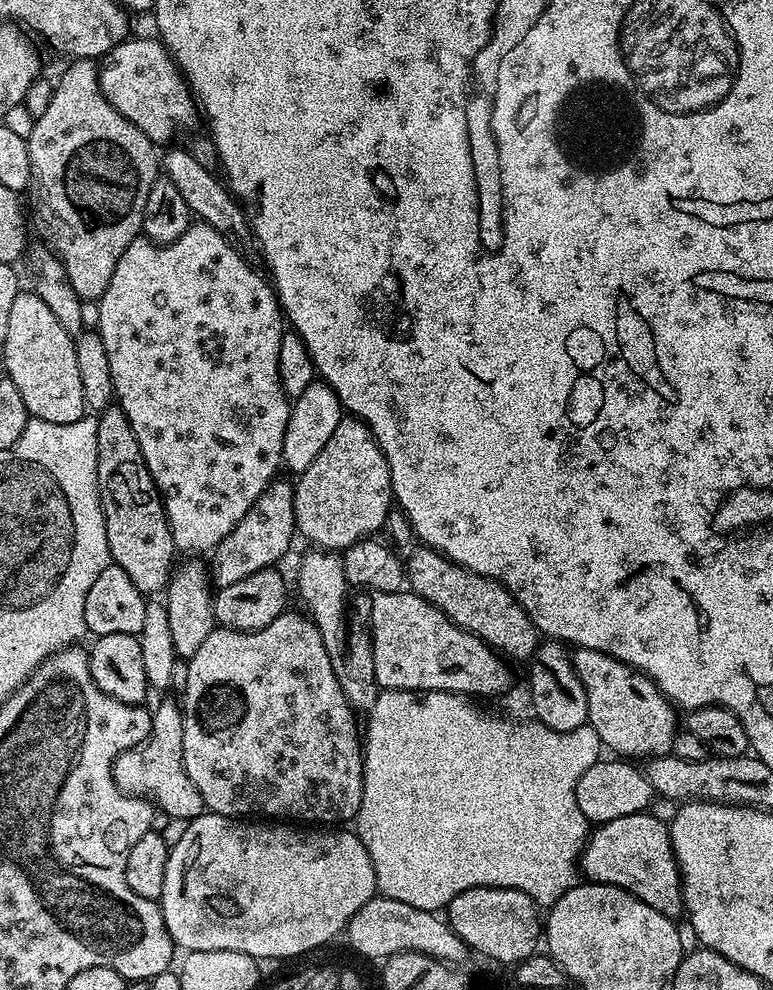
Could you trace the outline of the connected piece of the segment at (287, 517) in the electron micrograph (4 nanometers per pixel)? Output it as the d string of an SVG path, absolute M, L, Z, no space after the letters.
M274 479L259 496L246 516L213 549L208 561L211 583L219 589L234 585L242 578L257 573L258 570L273 567L290 548L292 538L296 536L295 487L291 481Z

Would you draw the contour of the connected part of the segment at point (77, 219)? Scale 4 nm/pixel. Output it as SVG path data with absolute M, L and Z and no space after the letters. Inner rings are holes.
M73 59L69 64L72 65L61 74L60 81L55 81L49 106L40 117L33 119L32 129L26 138L30 150L30 182L26 200L36 204L36 228L40 231L41 238L45 240L41 241L53 255L59 257L62 266L65 267L66 276L70 280L70 286L84 302L89 302L89 300L96 302L106 290L106 286L110 286L114 266L118 266L118 258L122 258L126 246L130 246L130 242L134 242L141 235L142 214L146 210L146 194L150 194L150 186L154 186L158 175L158 148L150 138L146 138L146 134L142 134L142 130L138 130L138 126L134 126L134 122L122 118L122 114L118 114L118 110L110 106L110 102L100 89L100 70L96 60Z

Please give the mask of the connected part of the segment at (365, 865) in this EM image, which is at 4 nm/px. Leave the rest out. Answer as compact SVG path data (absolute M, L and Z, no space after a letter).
M207 810L198 818L188 821L186 834L182 834L182 838L178 838L178 842L171 845L166 862L166 882L162 882L162 894L158 901L173 945L177 949L184 948L185 953L230 950L264 962L288 960L291 956L300 956L303 952L312 952L315 948L330 943L339 932L341 935L347 929L350 918L354 918L354 914L358 914L358 910L362 910L362 906L366 906L366 902L370 902L373 896L377 895L374 862L370 862L366 846L362 846L355 831L340 831L344 830L309 830L304 826L293 827L288 822L249 822L244 818L219 816L217 812Z

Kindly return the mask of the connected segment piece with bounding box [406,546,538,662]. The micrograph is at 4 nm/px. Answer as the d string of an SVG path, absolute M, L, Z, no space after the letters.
M416 546L412 557L406 560L406 584L411 591L430 602L458 627L486 642L495 652L509 661L531 661L538 647L538 633L526 610L512 593L497 580L479 576L462 565L447 560L433 548Z

